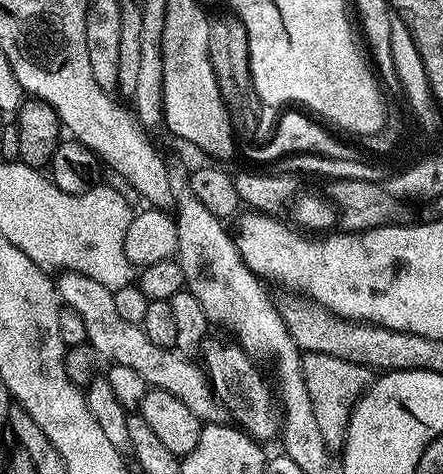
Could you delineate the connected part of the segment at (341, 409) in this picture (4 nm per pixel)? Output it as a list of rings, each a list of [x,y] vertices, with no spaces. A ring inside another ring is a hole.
[[[323,353],[305,354],[302,370],[304,383],[308,387],[308,399],[312,403],[312,415],[316,415],[316,427],[320,429],[326,448],[330,451],[341,450],[346,444],[346,428],[350,426],[350,416],[371,384],[371,370],[344,359],[325,357]]]

